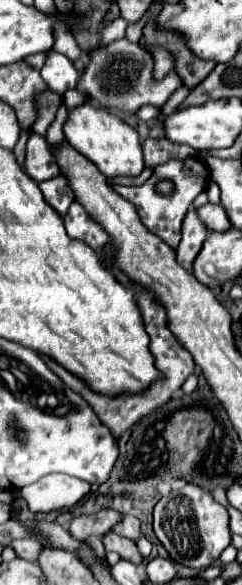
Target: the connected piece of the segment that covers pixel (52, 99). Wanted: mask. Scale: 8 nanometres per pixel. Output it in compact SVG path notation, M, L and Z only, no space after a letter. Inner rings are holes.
M46 93L42 97L38 97L38 109L40 109L40 115L38 115L38 121L34 123L34 131L40 133L40 135L46 135L48 127L52 125L54 117L56 117L56 109L60 107L60 95L54 95L54 93Z

